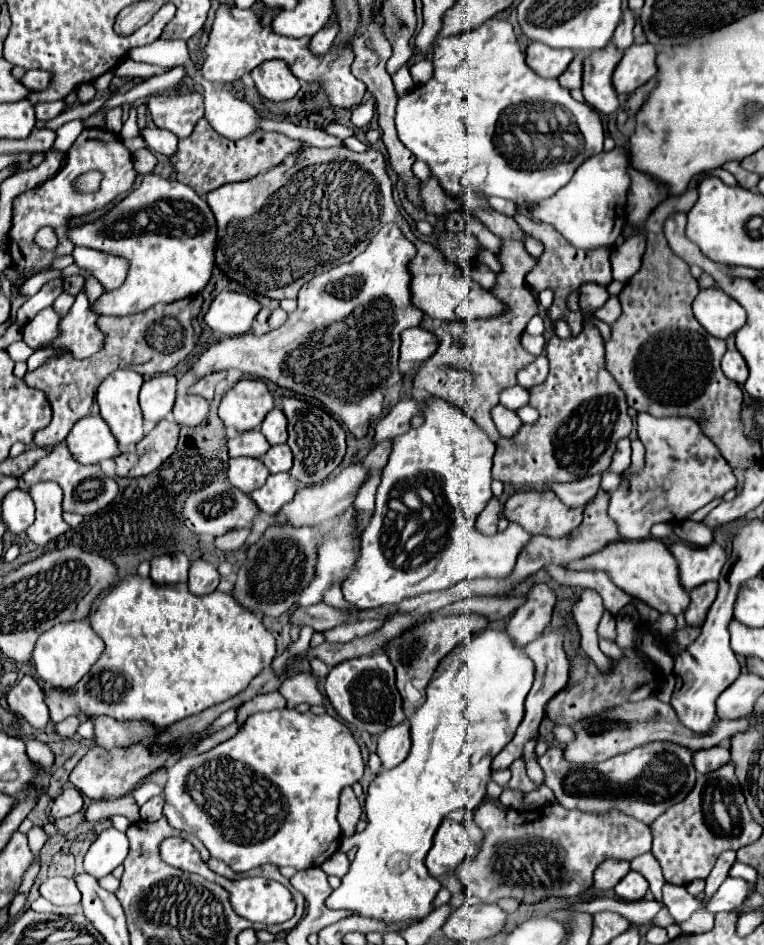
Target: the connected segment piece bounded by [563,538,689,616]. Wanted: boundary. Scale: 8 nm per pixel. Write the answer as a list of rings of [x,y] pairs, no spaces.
[[[653,538],[611,542],[585,558],[563,564],[563,568],[567,568],[567,570],[603,570],[603,572],[607,572],[609,580],[617,588],[621,588],[625,594],[629,594],[633,598],[643,600],[657,612],[667,612],[667,614],[679,616],[689,606],[689,592],[685,592],[685,588],[679,584],[675,558],[671,556],[669,548],[663,542],[653,540]]]

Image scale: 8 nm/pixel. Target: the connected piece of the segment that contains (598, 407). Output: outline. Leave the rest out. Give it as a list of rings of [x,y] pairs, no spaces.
[[[583,326],[583,332],[581,332],[579,336],[575,336],[575,338],[565,338],[565,340],[563,340],[563,338],[559,338],[559,336],[553,336],[553,338],[549,340],[549,344],[547,344],[547,348],[545,348],[545,354],[547,354],[547,360],[549,360],[549,376],[547,376],[547,380],[545,380],[543,384],[539,384],[539,386],[535,386],[535,388],[529,390],[529,392],[531,392],[529,404],[539,410],[541,418],[539,418],[535,424],[531,424],[531,426],[523,426],[515,436],[511,436],[511,438],[501,438],[501,440],[497,442],[497,452],[495,452],[495,456],[493,456],[493,478],[495,478],[495,480],[501,480],[503,484],[515,484],[515,486],[547,484],[547,482],[573,482],[573,480],[581,480],[583,476],[601,474],[601,472],[605,472],[605,470],[609,468],[617,440],[627,438],[629,432],[631,432],[631,418],[629,418],[629,414],[627,414],[627,398],[625,398],[625,392],[619,388],[619,384],[611,378],[611,374],[609,374],[607,368],[605,368],[605,348],[603,348],[603,344],[605,344],[605,340],[601,338],[599,330],[593,328],[593,326]]]

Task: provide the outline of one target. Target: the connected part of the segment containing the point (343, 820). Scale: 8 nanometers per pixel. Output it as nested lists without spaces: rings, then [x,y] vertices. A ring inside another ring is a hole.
[[[347,786],[341,792],[341,806],[339,806],[339,816],[337,816],[345,836],[353,836],[355,834],[355,826],[359,822],[359,816],[361,816],[361,806],[357,802],[357,796],[355,796],[353,788]]]

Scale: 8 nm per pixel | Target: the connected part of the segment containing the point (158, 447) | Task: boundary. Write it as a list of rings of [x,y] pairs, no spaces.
[[[161,420],[149,434],[143,436],[141,442],[135,444],[135,448],[115,458],[117,476],[139,478],[153,472],[159,464],[163,464],[163,460],[167,460],[175,452],[179,430],[181,426],[175,420]]]

